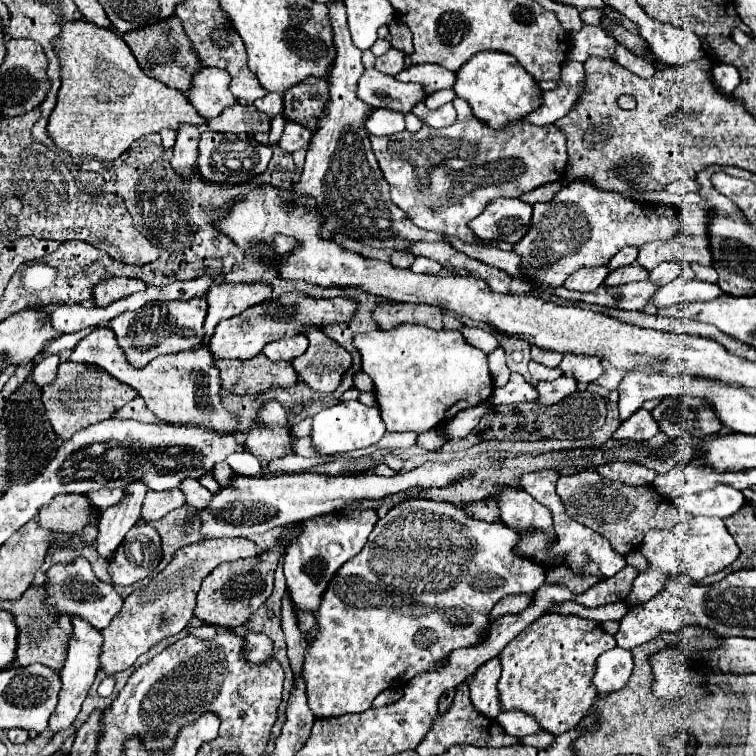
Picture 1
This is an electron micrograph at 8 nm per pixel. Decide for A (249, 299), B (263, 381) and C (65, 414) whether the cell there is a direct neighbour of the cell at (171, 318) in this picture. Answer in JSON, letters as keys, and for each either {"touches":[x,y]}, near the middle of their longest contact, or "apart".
{"A":{"touches":[205,318]},"B":"apart","C":"apart"}

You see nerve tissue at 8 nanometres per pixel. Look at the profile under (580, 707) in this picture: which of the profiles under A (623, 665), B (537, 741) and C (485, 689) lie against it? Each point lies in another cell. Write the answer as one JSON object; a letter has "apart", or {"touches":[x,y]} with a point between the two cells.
{"A":{"touches":[595,669]},"B":{"touches":[548,732]},"C":{"touches":[497,683]}}

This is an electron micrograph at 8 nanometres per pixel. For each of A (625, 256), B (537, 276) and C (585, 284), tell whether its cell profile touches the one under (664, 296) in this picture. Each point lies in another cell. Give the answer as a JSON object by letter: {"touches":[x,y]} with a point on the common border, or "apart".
{"A":"apart","B":"apart","C":"apart"}

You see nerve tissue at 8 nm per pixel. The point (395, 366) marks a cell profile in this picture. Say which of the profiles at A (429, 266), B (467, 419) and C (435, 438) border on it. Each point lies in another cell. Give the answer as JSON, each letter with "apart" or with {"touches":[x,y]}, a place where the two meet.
{"A":"apart","B":{"touches":[465,409]},"C":{"touches":[431,427]}}

